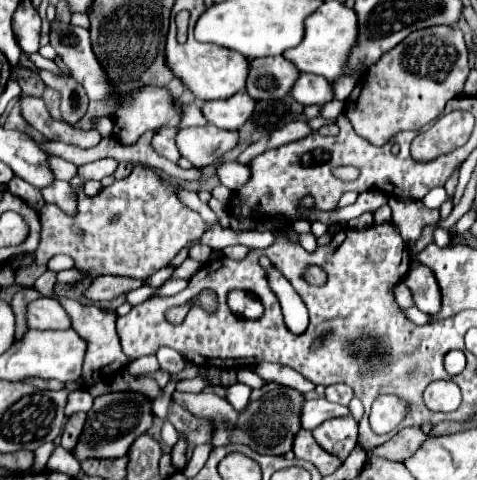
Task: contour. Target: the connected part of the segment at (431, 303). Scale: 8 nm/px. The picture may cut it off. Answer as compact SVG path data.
M424 265L412 267L408 271L408 275L404 277L404 285L412 293L414 307L418 307L420 311L430 315L440 309L440 289L428 267L424 267Z

